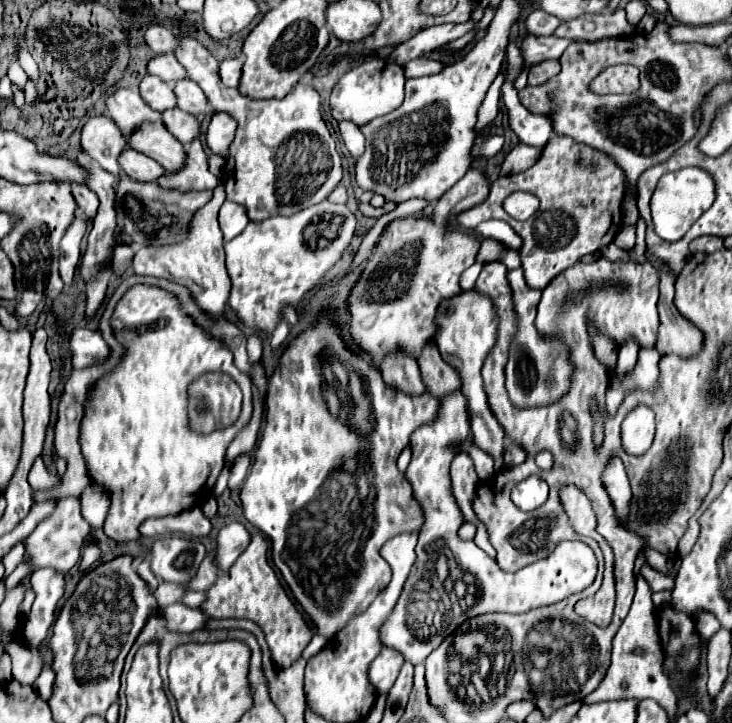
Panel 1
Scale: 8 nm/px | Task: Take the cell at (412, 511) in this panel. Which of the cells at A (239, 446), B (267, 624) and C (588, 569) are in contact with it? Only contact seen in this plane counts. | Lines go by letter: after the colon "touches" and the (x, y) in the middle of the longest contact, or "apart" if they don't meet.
A: touches (263, 410)
B: touches (286, 587)
C: touches (414, 500)

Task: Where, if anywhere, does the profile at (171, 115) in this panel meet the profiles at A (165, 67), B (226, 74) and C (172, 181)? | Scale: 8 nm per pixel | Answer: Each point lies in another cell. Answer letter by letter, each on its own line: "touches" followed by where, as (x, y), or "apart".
A: apart
B: apart
C: touches (192, 139)

